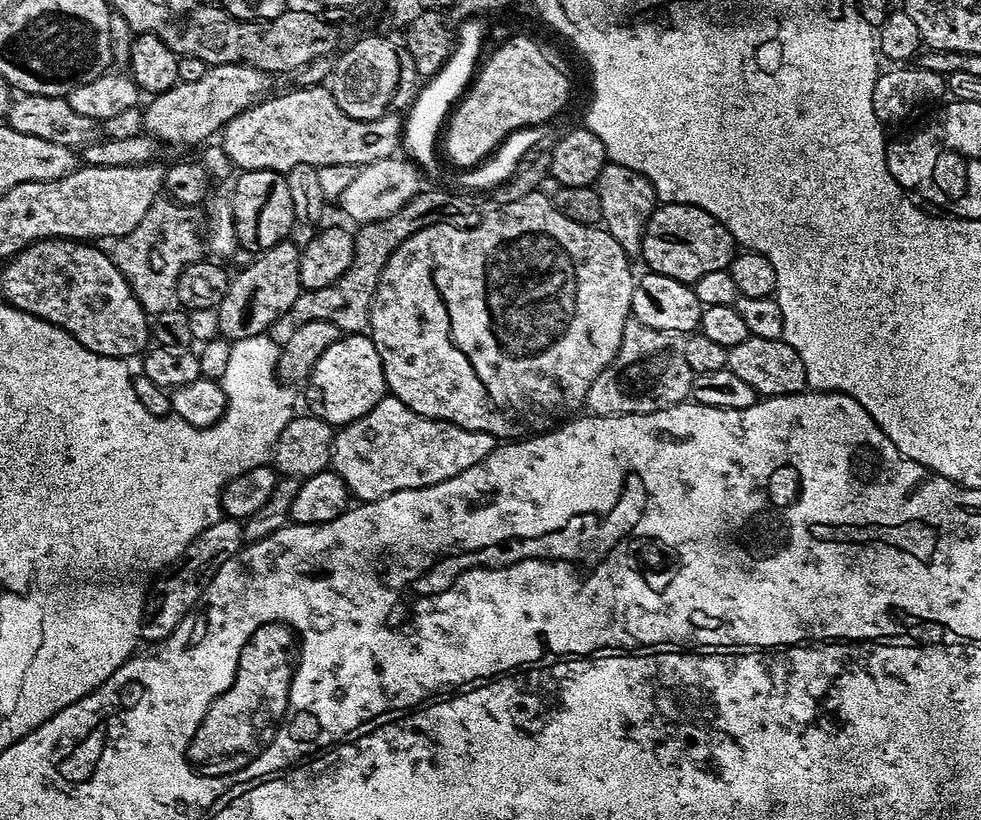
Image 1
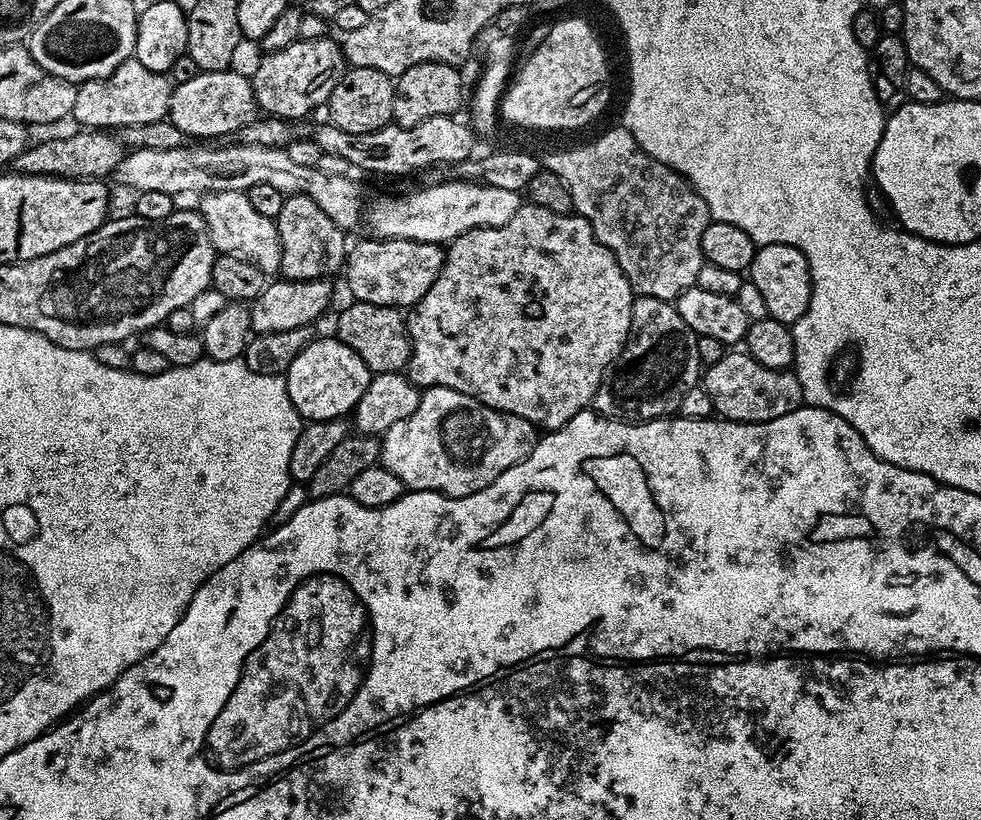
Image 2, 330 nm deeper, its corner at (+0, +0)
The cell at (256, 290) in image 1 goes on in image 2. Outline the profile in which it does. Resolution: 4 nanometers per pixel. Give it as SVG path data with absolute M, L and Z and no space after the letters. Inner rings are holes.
M306 194L297 196L285 195L282 202L282 211L276 216L276 229L282 246L282 262L280 263L279 275L286 280L322 280L332 278L339 273L346 263L346 243L344 244L345 229L337 226L334 218L314 202Z

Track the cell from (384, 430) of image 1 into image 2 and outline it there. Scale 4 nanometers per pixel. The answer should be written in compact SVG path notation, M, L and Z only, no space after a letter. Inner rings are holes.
M426 388L421 391L418 410L402 422L394 422L380 440L380 464L402 478L405 489L413 492L440 492L443 496L469 496L494 482L532 453L538 439L536 425L506 414L449 388Z

